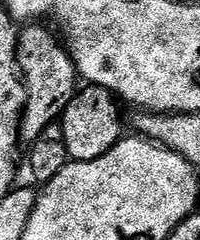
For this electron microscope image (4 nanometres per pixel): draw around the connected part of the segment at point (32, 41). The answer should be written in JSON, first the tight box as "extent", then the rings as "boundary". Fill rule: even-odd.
{"extent":[16,30,78,144],"boundary":[[[44,30],[37,34],[21,33],[16,40],[16,64],[20,67],[24,90],[28,94],[24,113],[20,116],[20,136],[28,144],[42,136],[42,128],[59,119],[78,89],[78,75],[72,55],[68,53],[67,45],[53,34],[47,34]]]}

